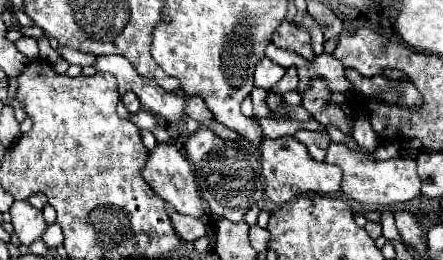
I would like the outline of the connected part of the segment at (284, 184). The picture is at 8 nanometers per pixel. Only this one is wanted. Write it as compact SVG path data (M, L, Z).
M279 137L279 139L263 139L261 141L261 171L265 177L265 191L273 203L287 203L301 193L335 193L341 187L341 169L329 163L313 161L307 147L295 137Z

